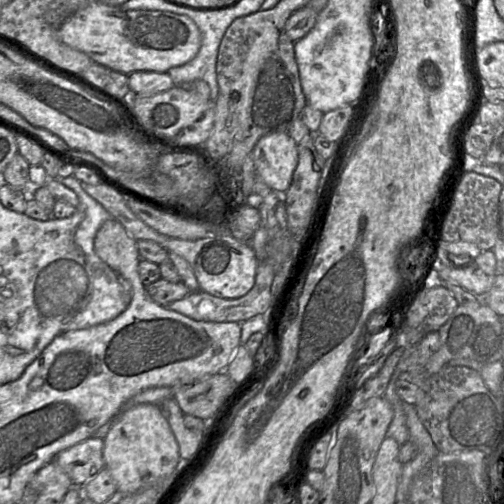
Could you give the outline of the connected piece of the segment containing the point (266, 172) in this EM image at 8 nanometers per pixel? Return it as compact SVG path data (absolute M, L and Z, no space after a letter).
M287 132L261 137L251 155L258 179L273 191L284 194L298 164L298 144Z

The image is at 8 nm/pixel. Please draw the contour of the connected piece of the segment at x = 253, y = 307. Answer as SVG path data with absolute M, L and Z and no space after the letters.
M258 261L258 267L256 271L256 277L255 277L255 283L251 290L247 292L244 296L240 298L235 299L225 299L220 298L214 295L211 295L209 293L206 293L201 290L190 292L186 297L180 300L176 300L168 304L166 307L170 310L182 313L194 320L198 321L210 321L210 322L237 322L237 323L243 323L244 321L264 313L271 307L271 287L272 283L274 281L274 269L272 265L269 262L259 262Z

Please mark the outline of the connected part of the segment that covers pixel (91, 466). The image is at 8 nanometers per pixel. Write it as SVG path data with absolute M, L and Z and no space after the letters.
M90 437L61 451L54 461L68 474L73 486L82 487L104 468L104 439Z

